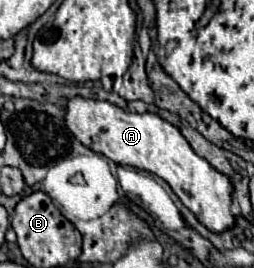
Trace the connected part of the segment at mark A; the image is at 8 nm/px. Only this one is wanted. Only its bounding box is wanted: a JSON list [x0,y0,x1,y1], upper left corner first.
[65,97,235,233]

